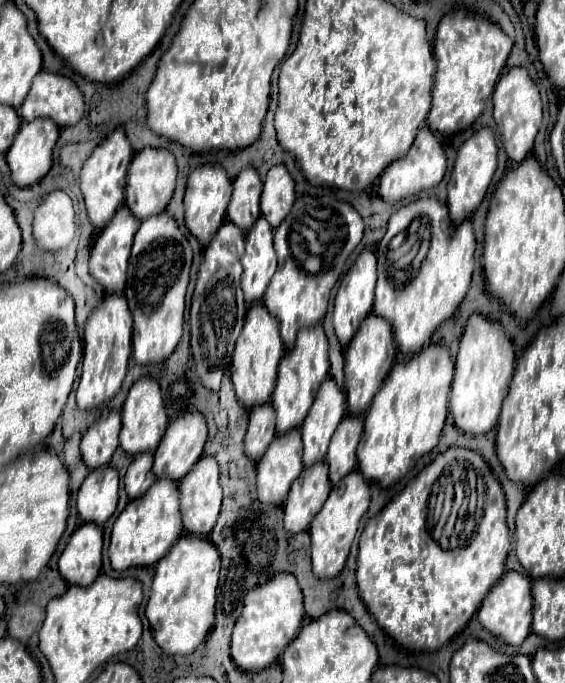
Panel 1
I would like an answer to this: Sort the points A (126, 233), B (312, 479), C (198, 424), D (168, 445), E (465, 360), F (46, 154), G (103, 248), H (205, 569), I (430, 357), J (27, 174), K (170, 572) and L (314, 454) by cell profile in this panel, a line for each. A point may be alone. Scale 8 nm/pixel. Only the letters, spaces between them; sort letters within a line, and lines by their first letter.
A G
B
C D
E
F J
H K
I
L

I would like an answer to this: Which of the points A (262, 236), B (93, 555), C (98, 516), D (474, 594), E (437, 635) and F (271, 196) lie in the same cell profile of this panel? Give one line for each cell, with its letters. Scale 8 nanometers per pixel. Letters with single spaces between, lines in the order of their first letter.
A
B
C
D E
F

